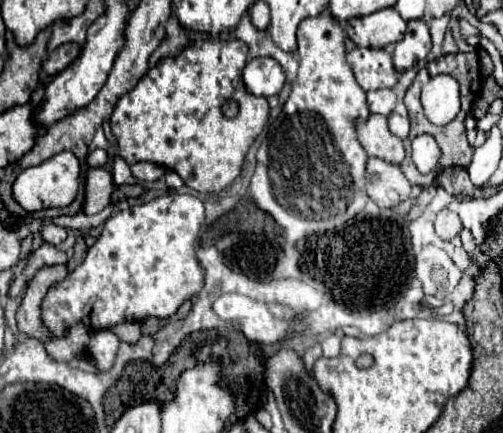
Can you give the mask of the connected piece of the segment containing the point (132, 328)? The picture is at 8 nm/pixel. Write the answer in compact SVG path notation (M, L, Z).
M125 319L123 323L117 323L117 325L109 327L109 331L113 331L119 339L129 341L129 343L135 343L135 341L141 337L139 323L137 323L137 321L131 321L131 319Z

